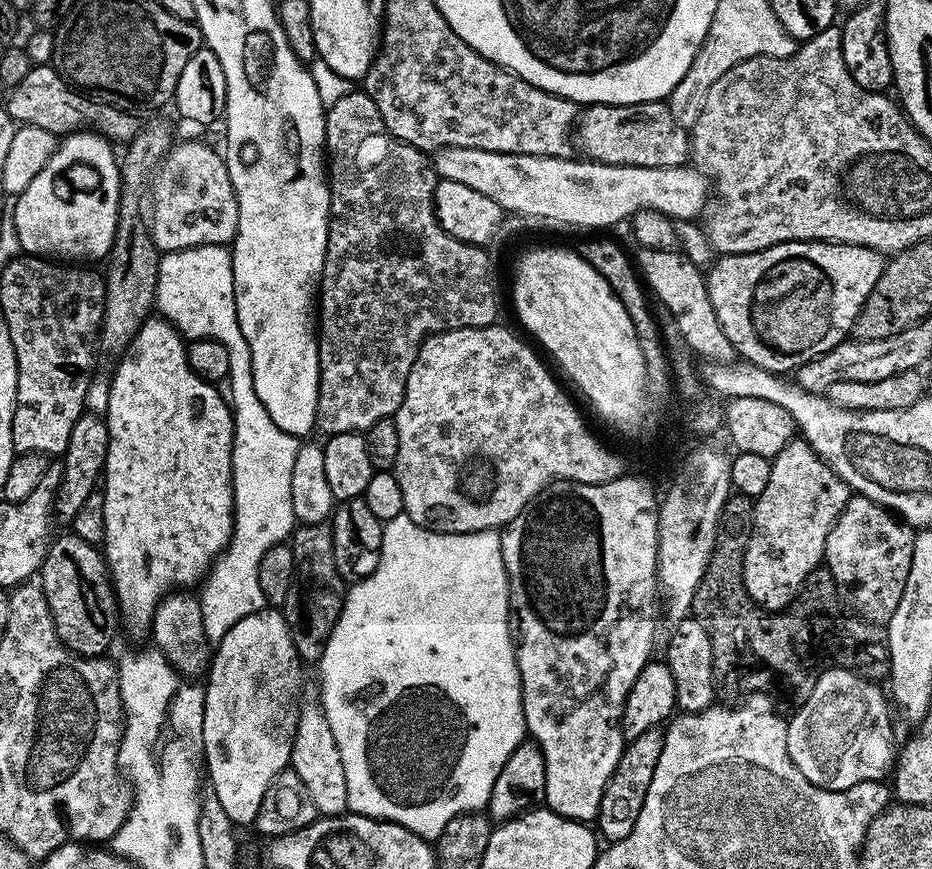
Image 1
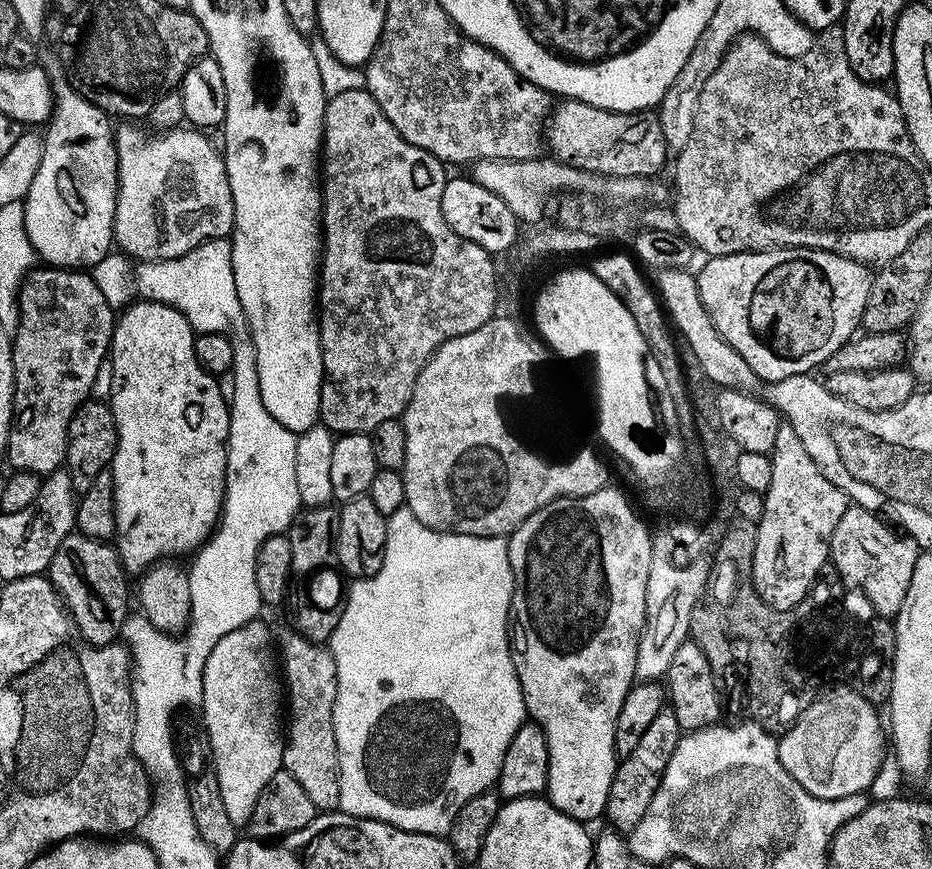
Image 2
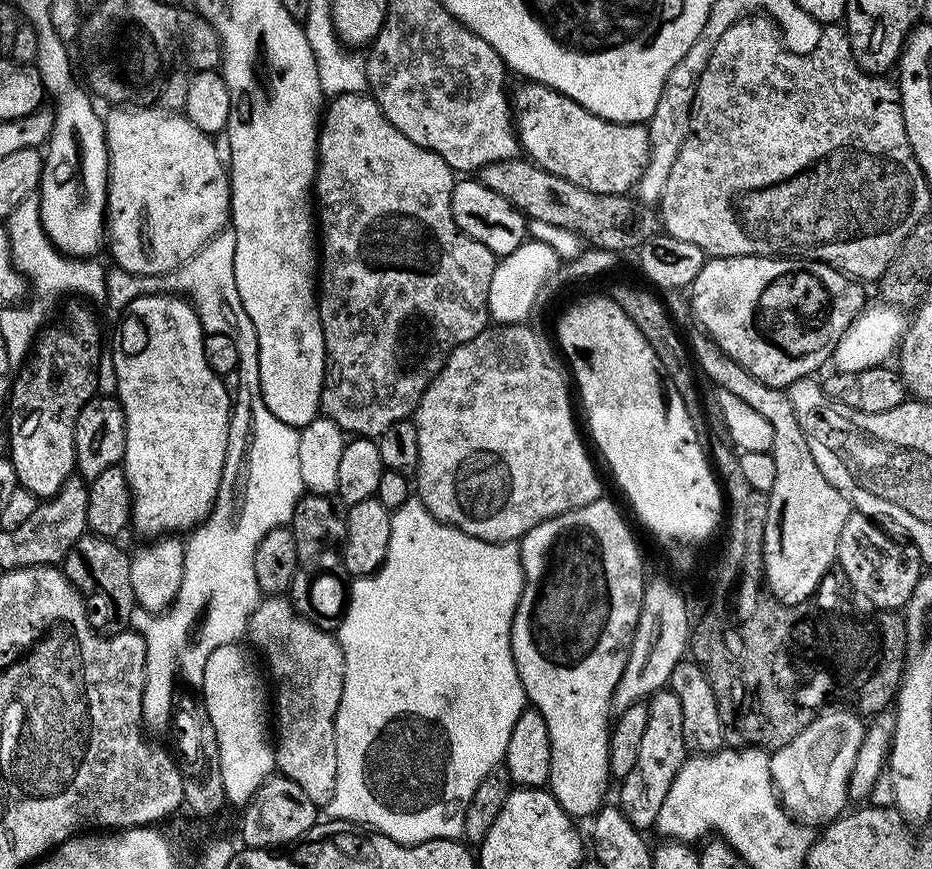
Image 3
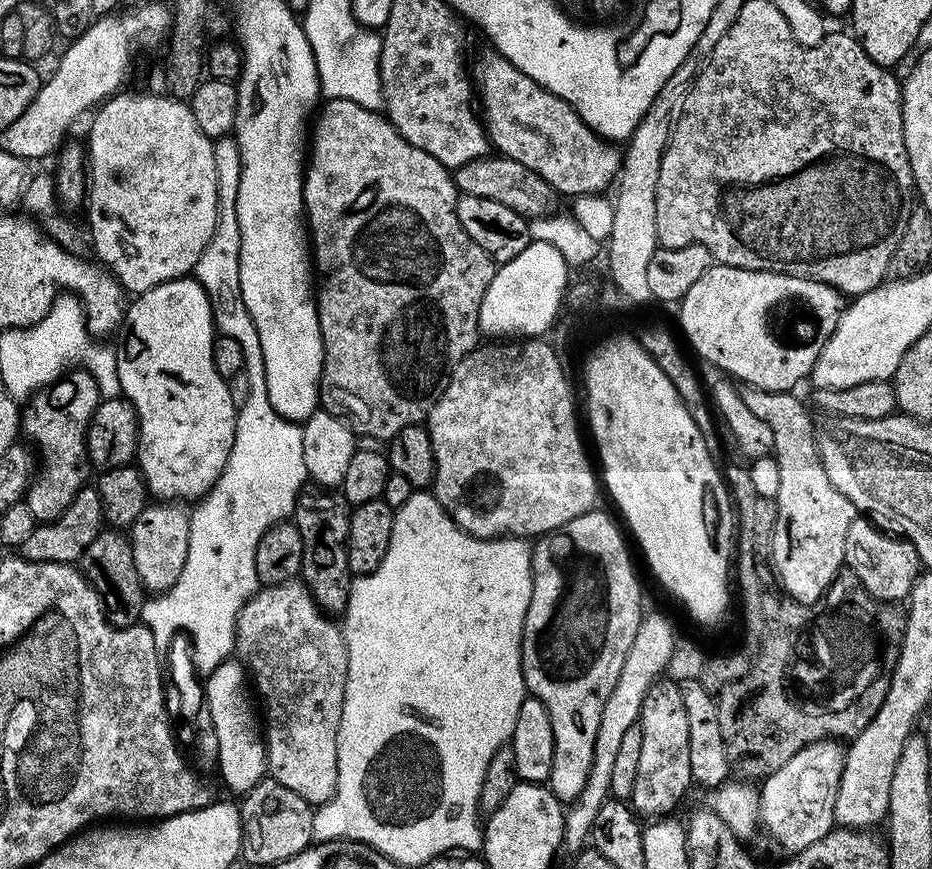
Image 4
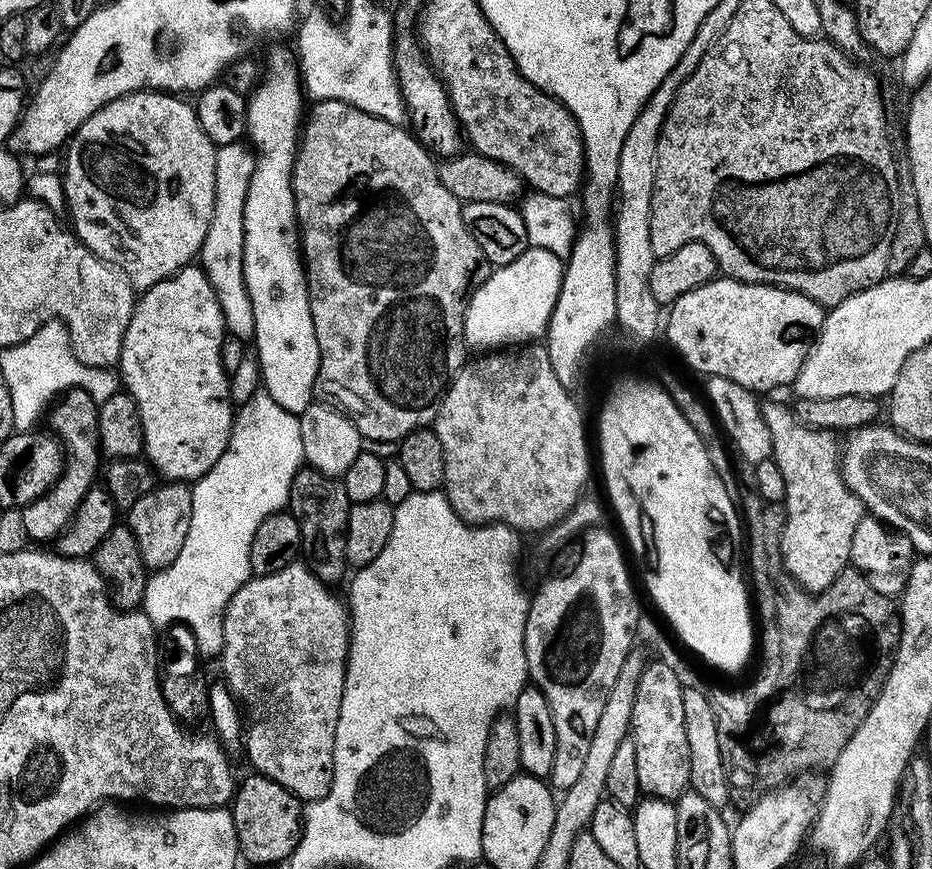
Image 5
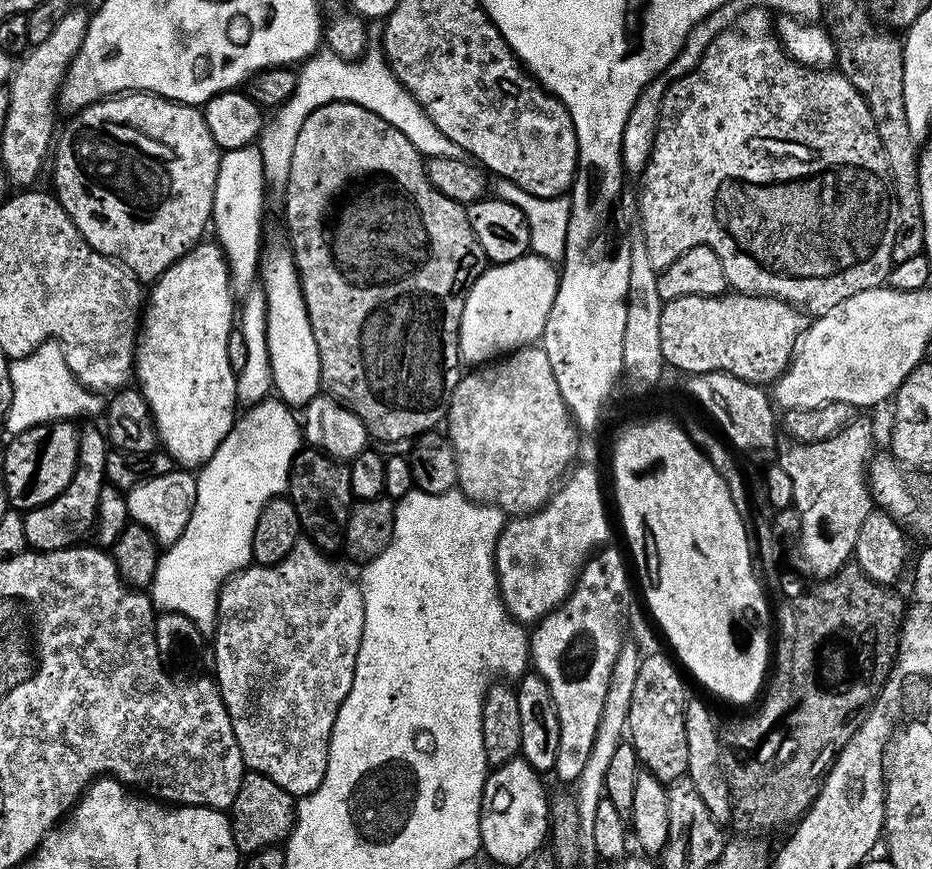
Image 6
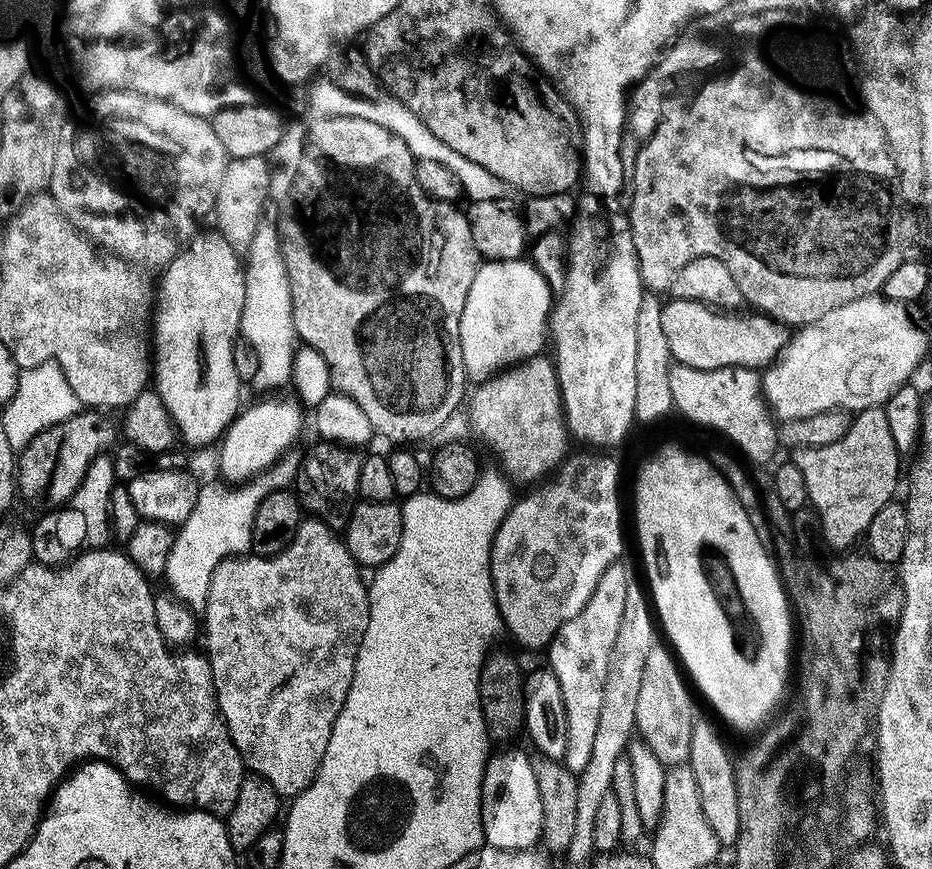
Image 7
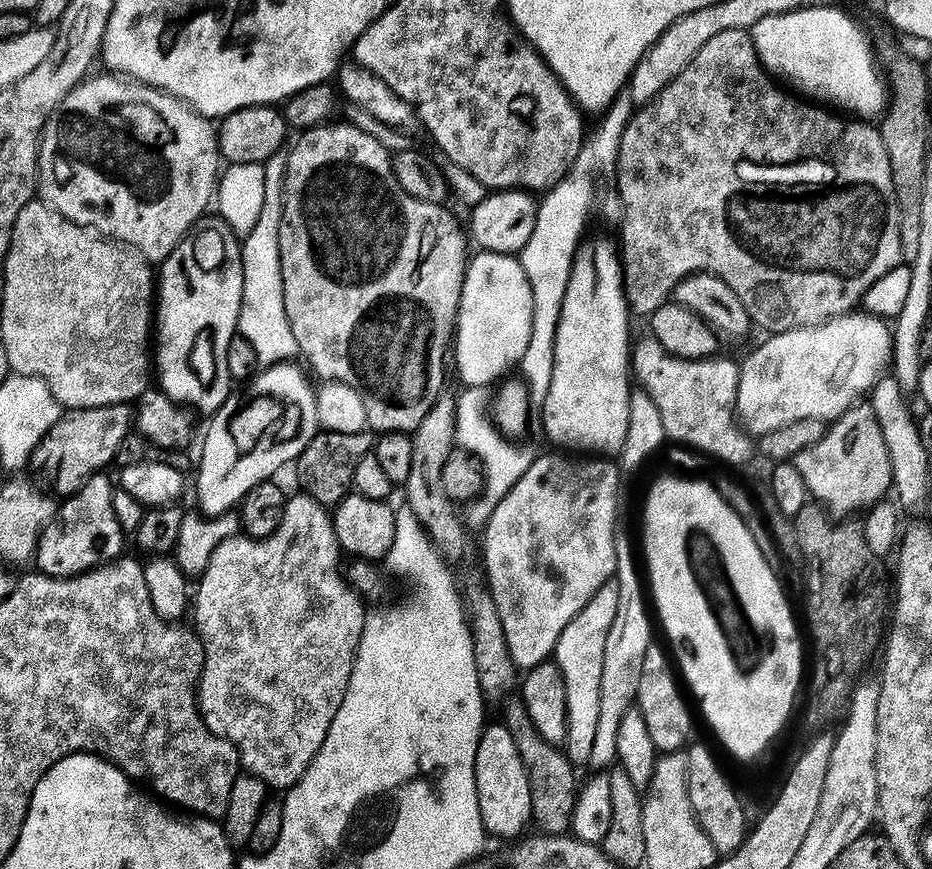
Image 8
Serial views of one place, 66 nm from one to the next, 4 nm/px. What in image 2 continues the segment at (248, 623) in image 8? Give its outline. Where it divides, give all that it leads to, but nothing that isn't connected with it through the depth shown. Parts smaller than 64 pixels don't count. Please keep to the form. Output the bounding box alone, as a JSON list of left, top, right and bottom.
[278,630,340,810]

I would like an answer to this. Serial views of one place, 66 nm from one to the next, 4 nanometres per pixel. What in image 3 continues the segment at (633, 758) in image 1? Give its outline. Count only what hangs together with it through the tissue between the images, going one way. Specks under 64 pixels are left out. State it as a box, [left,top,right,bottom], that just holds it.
[618,690,690,830]

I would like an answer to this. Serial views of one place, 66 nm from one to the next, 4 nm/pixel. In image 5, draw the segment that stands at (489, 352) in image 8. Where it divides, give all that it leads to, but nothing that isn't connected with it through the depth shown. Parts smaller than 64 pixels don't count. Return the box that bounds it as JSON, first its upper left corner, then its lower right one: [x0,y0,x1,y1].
[464,247,564,350]

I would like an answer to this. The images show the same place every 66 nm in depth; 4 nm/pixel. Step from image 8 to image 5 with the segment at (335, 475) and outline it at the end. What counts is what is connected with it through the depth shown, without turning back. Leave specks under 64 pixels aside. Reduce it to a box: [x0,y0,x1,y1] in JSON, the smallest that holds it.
[288,466,350,586]

